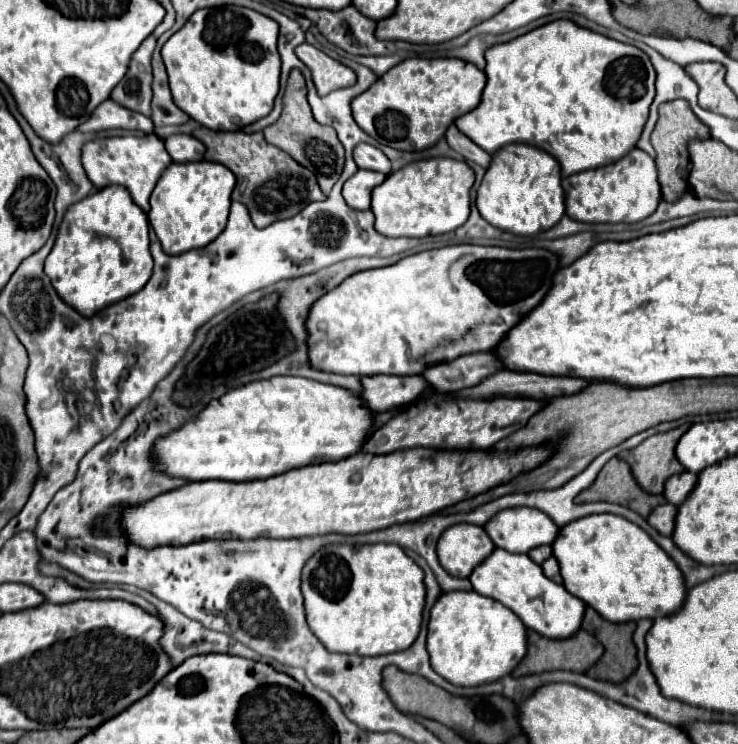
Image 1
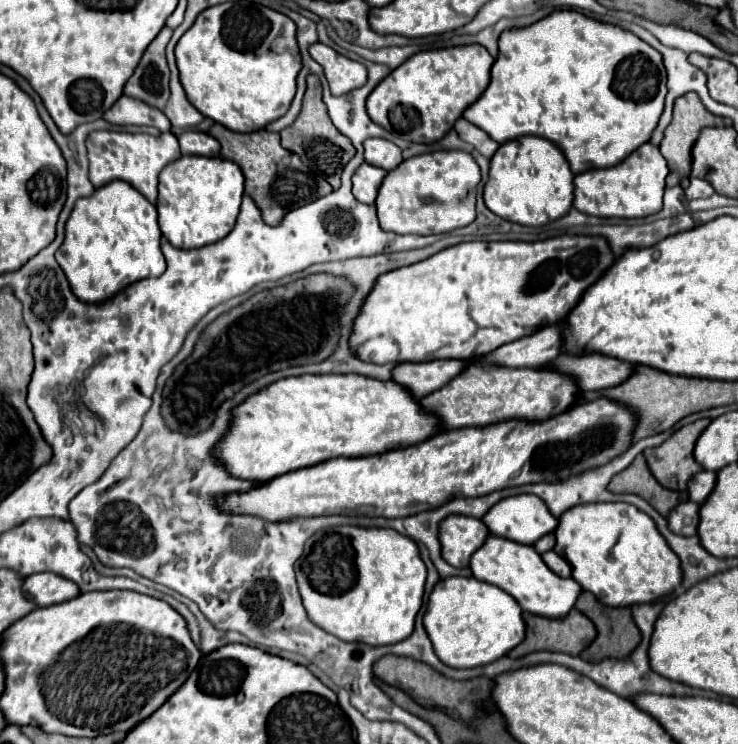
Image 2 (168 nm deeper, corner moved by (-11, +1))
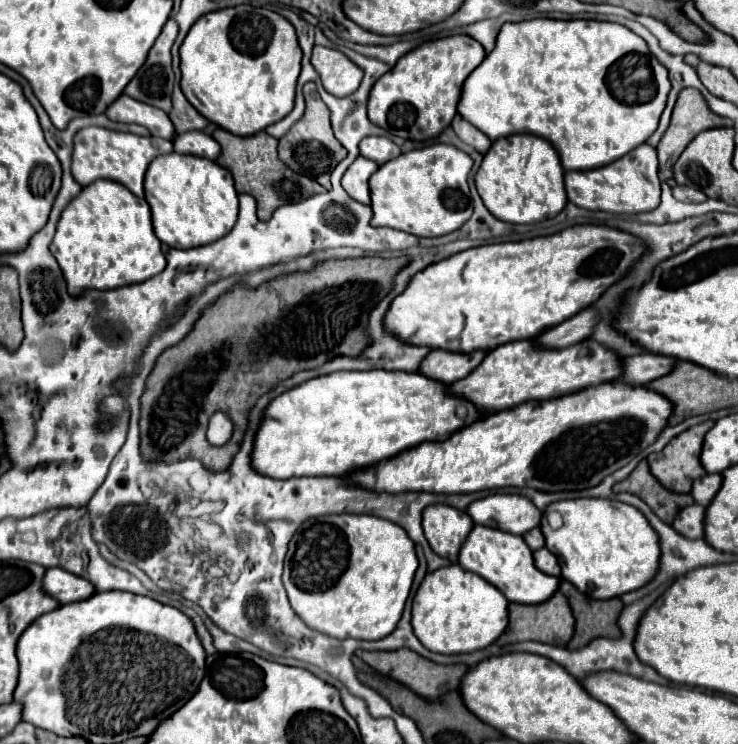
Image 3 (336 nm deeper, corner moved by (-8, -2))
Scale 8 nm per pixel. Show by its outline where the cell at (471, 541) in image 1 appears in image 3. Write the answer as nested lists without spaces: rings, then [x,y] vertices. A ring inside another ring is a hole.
[[[430,506],[424,510],[422,528],[426,540],[430,542],[430,548],[438,556],[448,558],[452,564],[458,564],[460,548],[474,528],[474,522],[462,510],[450,506]]]

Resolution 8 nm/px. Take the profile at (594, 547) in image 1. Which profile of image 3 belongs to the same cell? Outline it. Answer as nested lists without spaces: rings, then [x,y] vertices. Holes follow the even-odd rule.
[[[606,498],[560,500],[548,506],[542,516],[540,530],[544,532],[546,548],[560,562],[562,578],[592,598],[608,600],[634,592],[646,586],[658,574],[658,536],[652,532],[648,520],[644,520],[644,514],[630,504]],[[548,512],[560,512],[564,524],[558,530],[550,528],[546,520]]]

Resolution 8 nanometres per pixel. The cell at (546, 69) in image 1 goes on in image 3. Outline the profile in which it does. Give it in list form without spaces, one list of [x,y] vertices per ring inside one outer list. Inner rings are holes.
[[[534,18],[502,26],[496,48],[464,84],[458,114],[492,140],[510,134],[540,136],[556,148],[564,170],[592,170],[622,158],[650,138],[658,128],[668,92],[666,68],[626,26],[598,20]]]

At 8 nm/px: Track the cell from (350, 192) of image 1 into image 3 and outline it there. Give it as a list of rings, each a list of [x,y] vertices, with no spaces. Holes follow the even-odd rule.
[[[358,156],[350,168],[346,170],[342,178],[342,188],[348,192],[350,198],[354,198],[360,204],[370,204],[370,186],[368,180],[370,176],[378,170],[378,166],[372,160],[366,160]]]

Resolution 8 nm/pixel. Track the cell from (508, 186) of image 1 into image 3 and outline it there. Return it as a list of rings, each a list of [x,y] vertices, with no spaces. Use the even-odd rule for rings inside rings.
[[[512,134],[506,138],[498,138],[482,160],[482,166],[476,174],[476,188],[484,206],[498,220],[512,222],[512,224],[534,224],[544,218],[554,218],[568,202],[566,188],[564,188],[564,168],[560,164],[558,152],[544,138],[532,134]]]

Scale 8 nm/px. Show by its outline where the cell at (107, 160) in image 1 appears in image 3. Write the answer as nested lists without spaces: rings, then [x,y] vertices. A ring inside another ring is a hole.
[[[90,126],[90,128],[82,128],[74,136],[72,174],[74,174],[74,180],[82,186],[88,186],[100,178],[108,178],[108,180],[124,184],[138,198],[144,198],[144,174],[150,162],[160,154],[170,154],[172,150],[174,150],[172,140],[154,138],[154,136],[142,138],[128,132],[114,132],[108,128]]]

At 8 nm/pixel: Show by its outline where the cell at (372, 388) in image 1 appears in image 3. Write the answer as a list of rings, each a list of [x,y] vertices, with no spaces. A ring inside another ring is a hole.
[[[432,350],[422,362],[418,372],[430,380],[438,380],[442,384],[454,384],[456,380],[468,376],[486,356],[486,352],[472,354],[454,354],[444,350]]]

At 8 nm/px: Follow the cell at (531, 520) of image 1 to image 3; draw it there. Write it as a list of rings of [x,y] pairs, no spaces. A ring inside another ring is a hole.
[[[492,494],[476,500],[468,506],[468,516],[474,524],[500,528],[502,532],[512,532],[522,536],[532,528],[540,526],[542,512],[520,494]]]

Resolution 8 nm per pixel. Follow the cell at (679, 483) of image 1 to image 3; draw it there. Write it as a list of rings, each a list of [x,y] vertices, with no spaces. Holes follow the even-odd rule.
[[[706,474],[698,480],[694,480],[692,484],[692,498],[696,504],[708,506],[712,502],[712,498],[716,496],[716,492],[720,490],[722,484],[722,476],[720,474]]]

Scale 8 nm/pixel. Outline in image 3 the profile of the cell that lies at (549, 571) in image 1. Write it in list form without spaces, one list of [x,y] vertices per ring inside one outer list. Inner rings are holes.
[[[540,548],[534,552],[534,564],[538,570],[542,570],[550,576],[560,576],[560,564],[558,564],[556,556],[552,556],[552,552],[548,552],[546,548]]]

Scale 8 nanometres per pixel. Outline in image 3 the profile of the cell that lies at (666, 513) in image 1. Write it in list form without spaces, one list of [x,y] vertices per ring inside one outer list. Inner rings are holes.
[[[700,504],[682,508],[676,514],[672,528],[676,528],[676,532],[680,532],[682,536],[688,536],[688,538],[702,538],[704,536],[704,510],[706,508]]]

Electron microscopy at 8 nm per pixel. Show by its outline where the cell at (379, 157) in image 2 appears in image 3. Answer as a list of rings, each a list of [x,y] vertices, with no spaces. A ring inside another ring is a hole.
[[[368,136],[360,142],[360,156],[376,162],[378,166],[394,160],[400,156],[400,148],[390,138]]]

